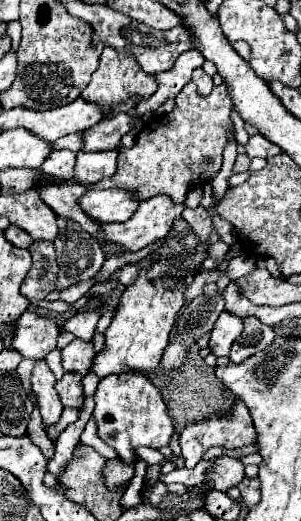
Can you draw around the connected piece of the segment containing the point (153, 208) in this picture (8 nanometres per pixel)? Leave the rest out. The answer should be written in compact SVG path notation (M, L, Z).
M158 194L150 200L144 200L128 222L104 224L102 232L108 242L136 252L156 240L166 238L174 226L174 220L182 218L184 208L186 204L176 204L164 194Z

